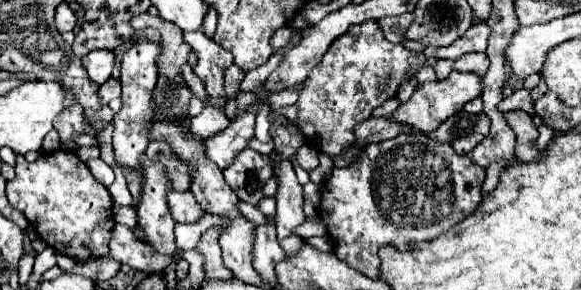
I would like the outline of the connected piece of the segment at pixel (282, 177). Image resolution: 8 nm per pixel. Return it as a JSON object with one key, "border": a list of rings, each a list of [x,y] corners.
{"border":[[[271,153],[275,165],[277,165],[277,177],[279,177],[279,189],[275,195],[277,201],[277,213],[275,213],[275,223],[277,223],[277,239],[283,241],[293,231],[305,221],[303,213],[303,187],[297,183],[295,171],[291,161],[279,161]]]}

